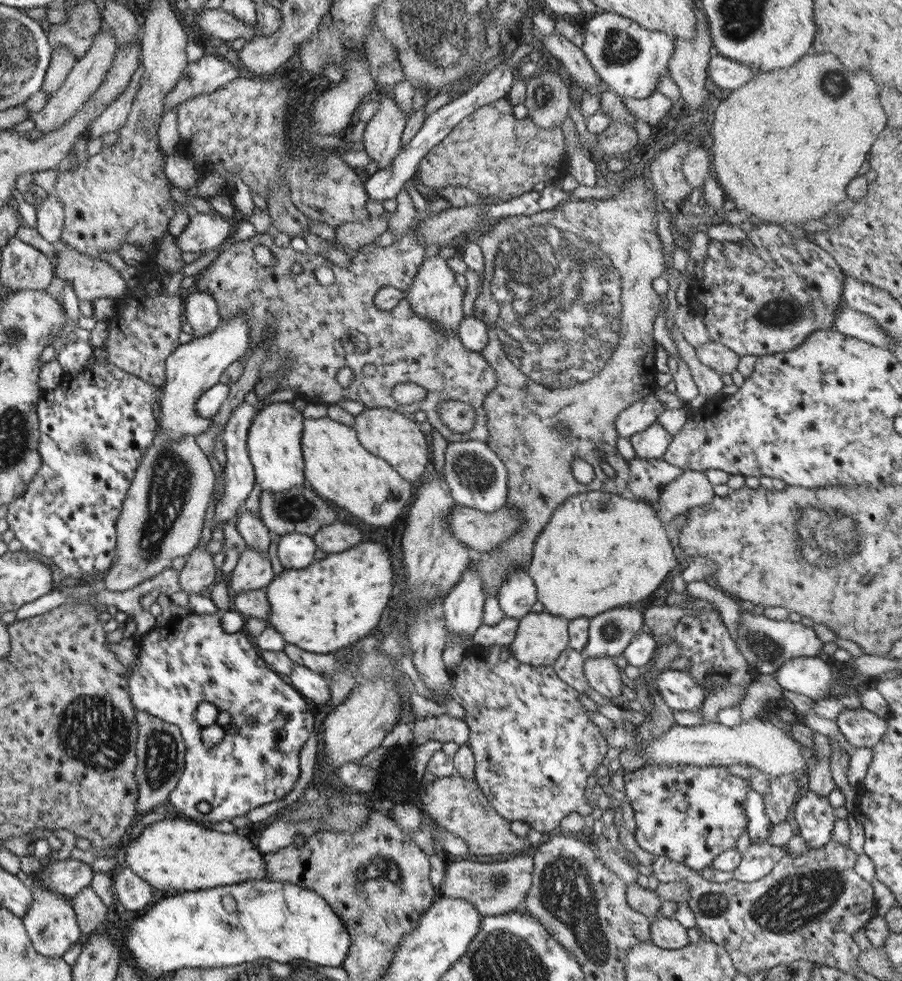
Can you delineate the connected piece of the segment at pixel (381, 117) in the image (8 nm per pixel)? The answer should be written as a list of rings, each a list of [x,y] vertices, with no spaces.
[[[381,88],[375,95],[379,107],[367,121],[362,133],[363,151],[378,170],[388,168],[401,146],[401,134],[406,118],[389,90]]]

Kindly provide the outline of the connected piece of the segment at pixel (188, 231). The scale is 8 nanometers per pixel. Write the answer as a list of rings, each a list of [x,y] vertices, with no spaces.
[[[215,211],[192,212],[175,241],[181,253],[213,251],[230,235],[228,220]]]

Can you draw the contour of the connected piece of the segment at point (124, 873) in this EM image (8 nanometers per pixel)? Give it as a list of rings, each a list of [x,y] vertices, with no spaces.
[[[122,865],[122,870],[113,878],[117,902],[125,910],[140,912],[151,900],[152,886],[130,868]]]

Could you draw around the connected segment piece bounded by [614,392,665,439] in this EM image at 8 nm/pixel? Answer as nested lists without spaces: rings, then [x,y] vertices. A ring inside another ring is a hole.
[[[653,392],[641,400],[632,402],[615,419],[614,427],[618,438],[628,439],[632,434],[645,430],[656,422],[657,415],[663,410],[665,408],[662,408],[662,402],[656,399]]]

